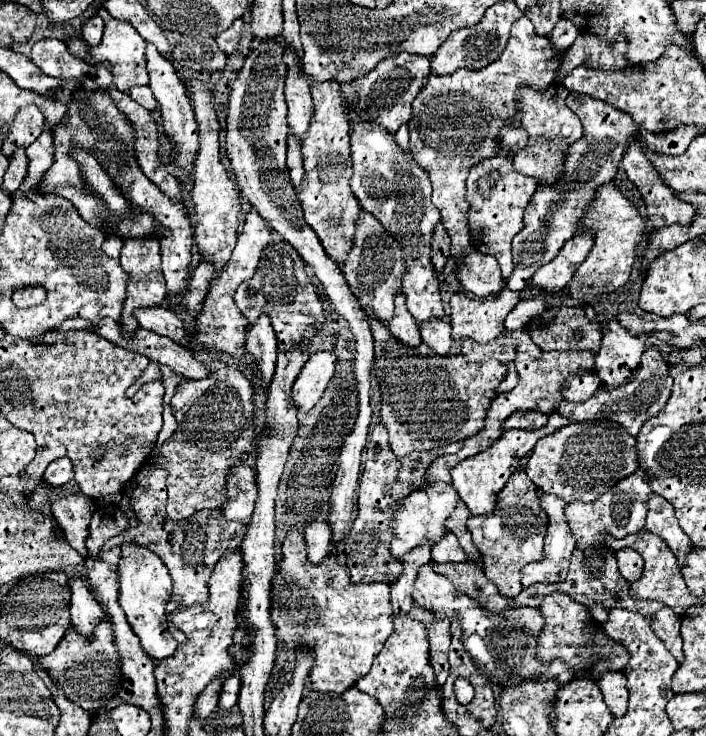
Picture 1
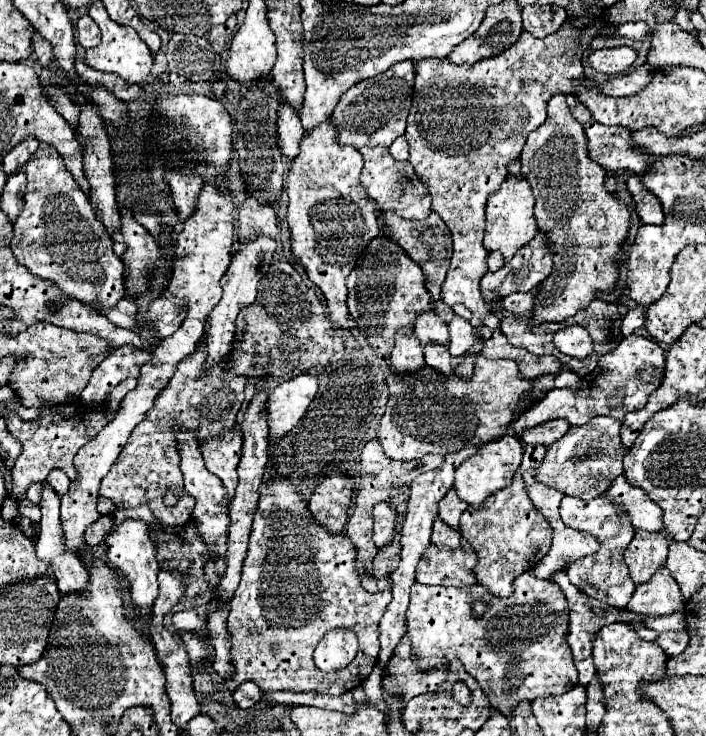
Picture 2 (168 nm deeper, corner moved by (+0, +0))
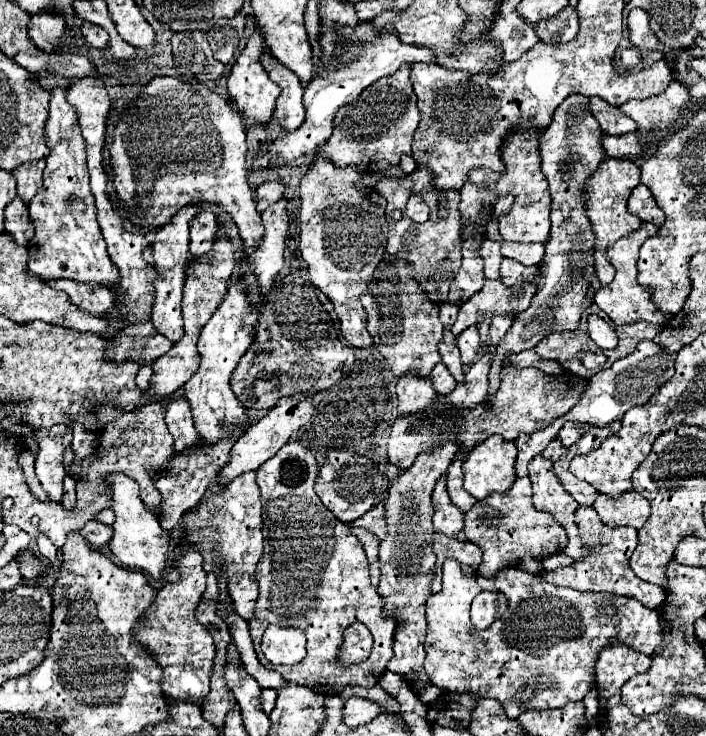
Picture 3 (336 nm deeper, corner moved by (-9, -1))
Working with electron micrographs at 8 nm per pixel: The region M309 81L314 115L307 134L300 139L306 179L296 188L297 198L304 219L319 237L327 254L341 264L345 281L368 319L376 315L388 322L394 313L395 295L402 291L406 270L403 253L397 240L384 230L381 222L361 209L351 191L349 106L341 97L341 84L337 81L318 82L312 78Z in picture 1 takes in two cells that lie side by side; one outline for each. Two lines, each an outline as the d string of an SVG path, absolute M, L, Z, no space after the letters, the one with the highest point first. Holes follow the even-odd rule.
M312 78L310 92L314 115L307 134L300 139L306 179L296 188L304 219L319 237L324 250L342 264L353 247L356 219L362 210L350 188L353 175L350 151L349 106L341 97L337 81L318 82Z
M363 209L356 219L353 247L341 267L351 293L359 300L368 319L376 315L383 322L390 321L394 313L395 295L402 291L402 278L406 270L403 253L397 240L384 230L381 222Z

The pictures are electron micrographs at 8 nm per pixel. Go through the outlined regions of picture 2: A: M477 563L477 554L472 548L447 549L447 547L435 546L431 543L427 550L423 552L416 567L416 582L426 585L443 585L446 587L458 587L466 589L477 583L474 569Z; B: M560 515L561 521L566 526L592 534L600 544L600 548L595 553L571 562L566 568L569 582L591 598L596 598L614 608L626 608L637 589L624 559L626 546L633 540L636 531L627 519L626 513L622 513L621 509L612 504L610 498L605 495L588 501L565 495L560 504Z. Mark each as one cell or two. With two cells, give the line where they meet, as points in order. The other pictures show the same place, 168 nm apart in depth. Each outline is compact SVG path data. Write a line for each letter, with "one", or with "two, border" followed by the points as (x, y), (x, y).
A: one
B: one

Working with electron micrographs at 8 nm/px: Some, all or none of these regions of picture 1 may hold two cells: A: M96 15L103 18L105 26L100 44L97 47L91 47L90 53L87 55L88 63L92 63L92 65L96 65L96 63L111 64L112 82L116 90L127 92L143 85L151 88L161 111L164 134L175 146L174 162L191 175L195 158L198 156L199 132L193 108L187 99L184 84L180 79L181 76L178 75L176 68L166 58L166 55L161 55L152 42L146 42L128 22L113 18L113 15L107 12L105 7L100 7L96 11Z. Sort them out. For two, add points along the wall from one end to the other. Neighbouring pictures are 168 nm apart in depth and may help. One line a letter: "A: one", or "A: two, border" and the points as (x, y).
A: two, border (146, 42), (144, 54), (148, 84)

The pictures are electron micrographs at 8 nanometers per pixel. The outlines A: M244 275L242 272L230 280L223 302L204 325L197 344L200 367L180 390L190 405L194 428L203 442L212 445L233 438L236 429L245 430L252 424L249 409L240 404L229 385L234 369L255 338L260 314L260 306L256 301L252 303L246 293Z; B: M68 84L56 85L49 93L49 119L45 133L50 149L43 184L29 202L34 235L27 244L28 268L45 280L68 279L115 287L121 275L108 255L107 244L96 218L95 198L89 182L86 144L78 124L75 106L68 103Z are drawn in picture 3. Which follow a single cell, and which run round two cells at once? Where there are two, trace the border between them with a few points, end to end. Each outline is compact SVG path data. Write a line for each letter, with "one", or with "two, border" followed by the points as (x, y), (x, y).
A: one
B: one

